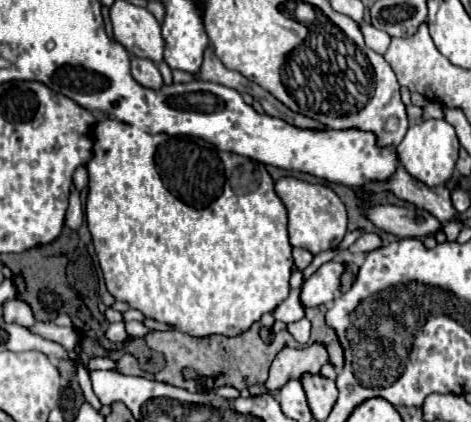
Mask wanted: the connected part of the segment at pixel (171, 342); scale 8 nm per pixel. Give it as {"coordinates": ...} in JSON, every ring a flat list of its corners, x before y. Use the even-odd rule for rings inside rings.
{"coordinates":[[251,326,245,334,235,336,235,338,225,338,225,336,211,336,211,338,191,338,187,334,175,332,175,330,151,330,149,334,145,334,145,344,153,350,159,352,165,358,165,366,159,372,147,372,145,368,141,368,141,364,137,362,135,356,131,354,123,354,117,364,115,370,123,372,127,376,145,376,149,380,159,380,177,388,185,388,189,392,215,392,221,386,233,386,237,390,249,388,253,384,263,384,267,380,267,372,269,366,273,362,273,358,285,348,285,346,293,346,293,348,301,348,301,344,287,332,277,332,275,340,271,344,265,344,259,336,259,326],[183,368,193,368,197,372,197,376,187,382,183,378]]}

